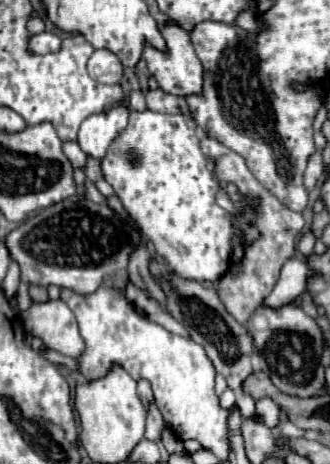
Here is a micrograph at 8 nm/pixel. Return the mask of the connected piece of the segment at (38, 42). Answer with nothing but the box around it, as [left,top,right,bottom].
[29,32,61,54]

